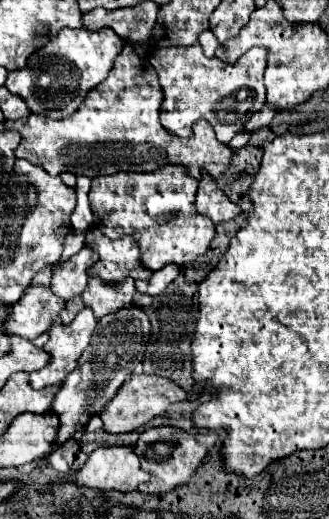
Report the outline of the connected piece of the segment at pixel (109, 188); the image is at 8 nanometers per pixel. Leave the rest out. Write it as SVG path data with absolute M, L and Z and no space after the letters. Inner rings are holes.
M167 165L151 173L121 171L95 177L89 191L89 203L95 217L93 225L109 239L137 233L141 267L149 271L157 271L167 263L187 267L199 255L205 255L215 237L215 225L211 219L203 219L203 215L195 211L195 193L197 179L189 177L185 167L179 165Z

